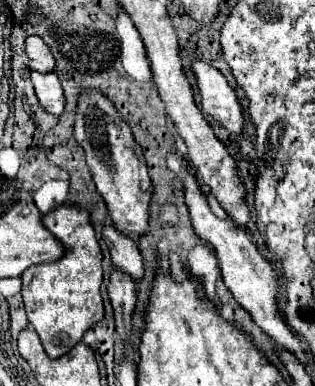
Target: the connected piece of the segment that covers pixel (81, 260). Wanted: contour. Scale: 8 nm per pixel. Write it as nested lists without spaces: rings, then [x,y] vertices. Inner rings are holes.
[[[64,204],[42,218],[44,226],[64,244],[66,252],[58,262],[28,268],[22,278],[22,298],[28,322],[34,326],[50,358],[60,358],[72,350],[82,336],[104,318],[100,296],[102,252],[90,224],[88,212],[80,206]]]

